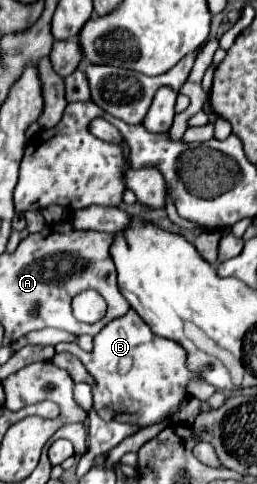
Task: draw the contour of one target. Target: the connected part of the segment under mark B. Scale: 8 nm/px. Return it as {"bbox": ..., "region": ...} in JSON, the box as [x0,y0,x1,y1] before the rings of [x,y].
{"bbox":[55,309,202,427],"region":[[[132,309],[124,317],[110,321],[94,337],[91,352],[81,350],[76,342],[59,343],[55,351],[70,351],[94,377],[94,409],[104,421],[122,421],[138,427],[164,423],[190,397],[188,383],[202,379],[196,371],[188,369],[186,349],[172,339],[152,333]]]}

